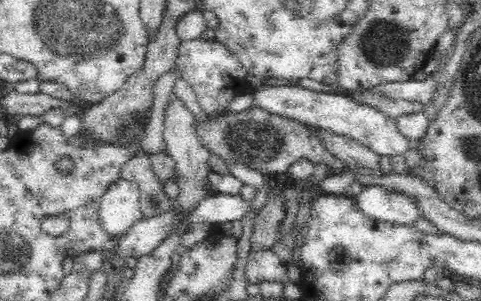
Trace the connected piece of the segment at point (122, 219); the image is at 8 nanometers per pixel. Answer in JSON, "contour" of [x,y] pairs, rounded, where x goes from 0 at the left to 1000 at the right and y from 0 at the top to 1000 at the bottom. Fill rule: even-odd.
{"contour":[[[249,591],[212,648],[206,678],[210,748],[233,781],[258,781],[297,718],[289,681],[291,635],[283,608]]]}

